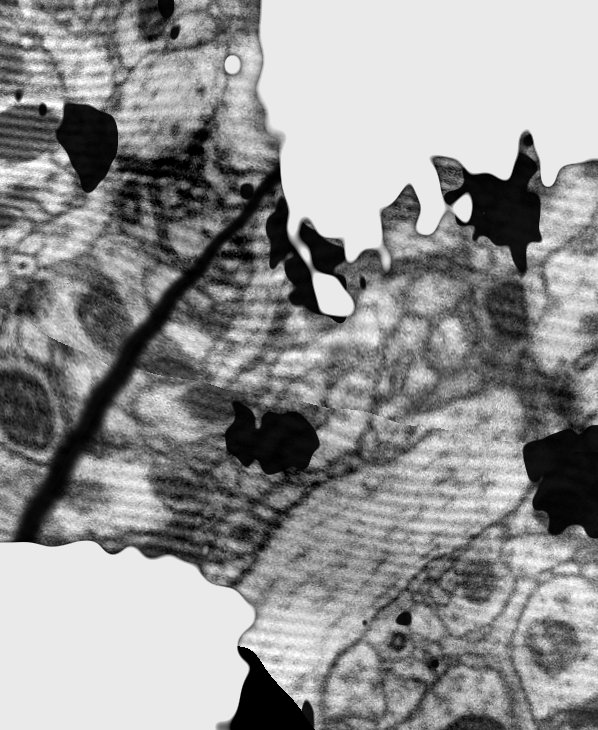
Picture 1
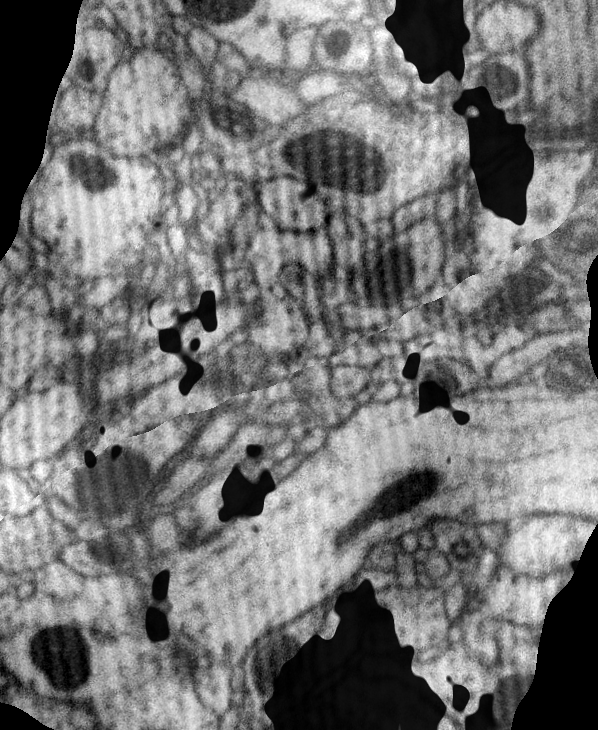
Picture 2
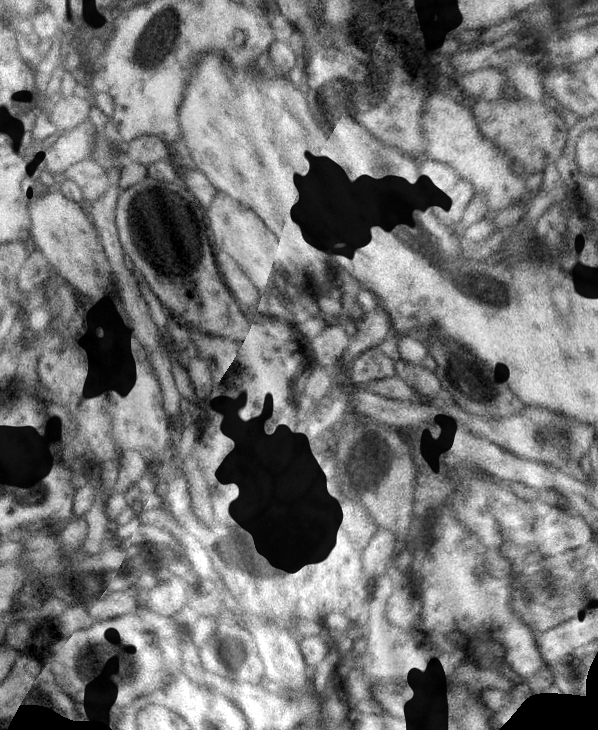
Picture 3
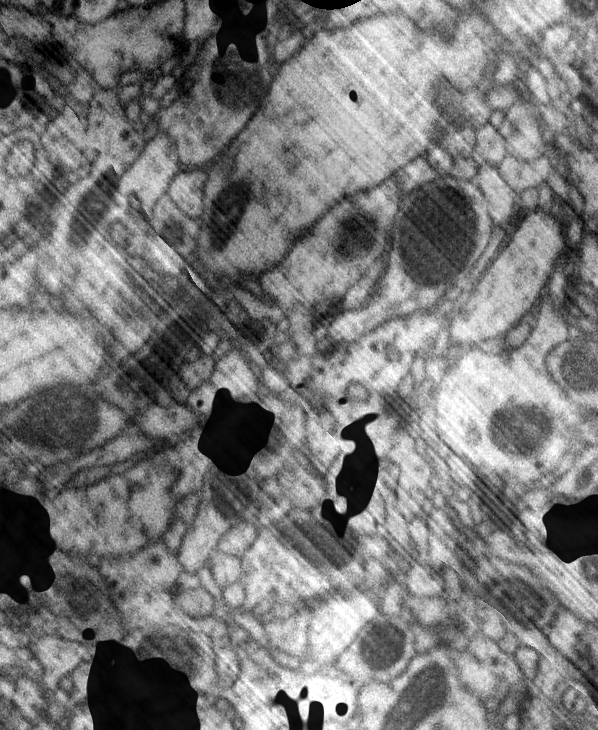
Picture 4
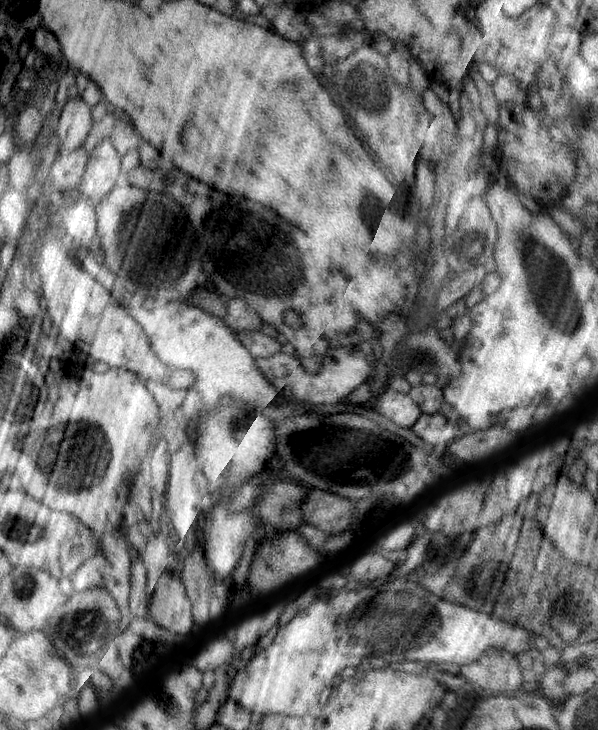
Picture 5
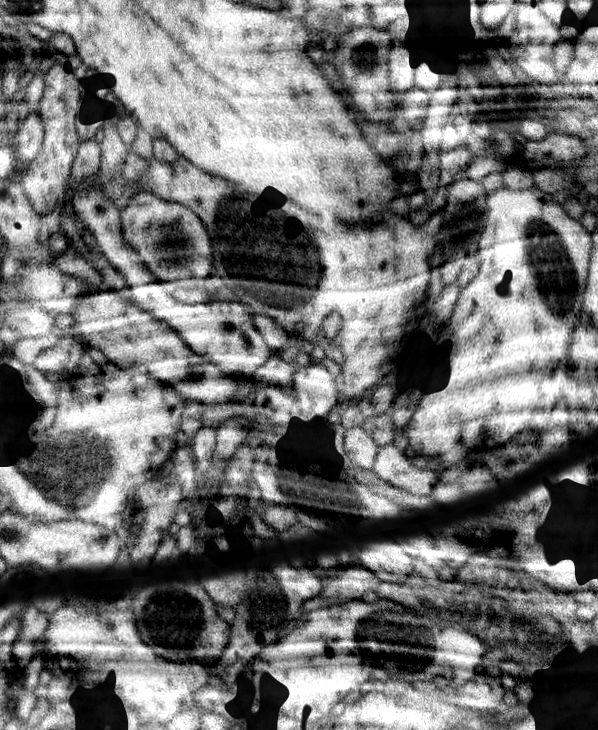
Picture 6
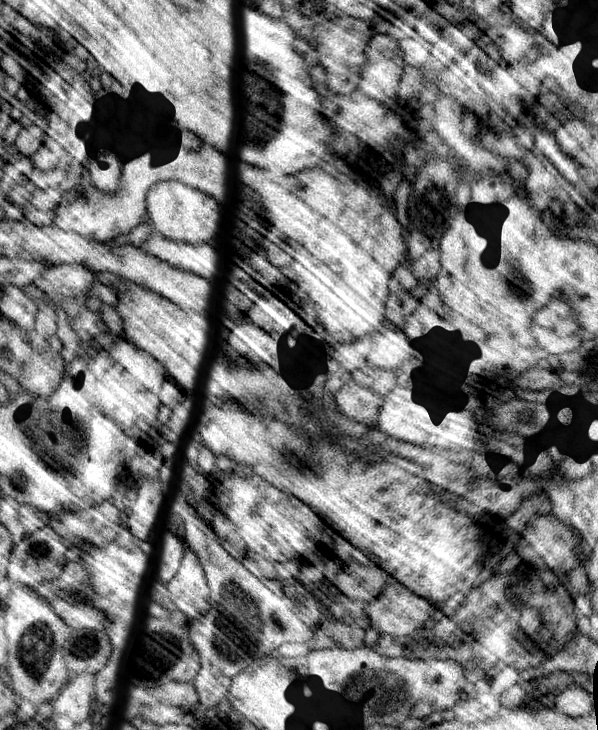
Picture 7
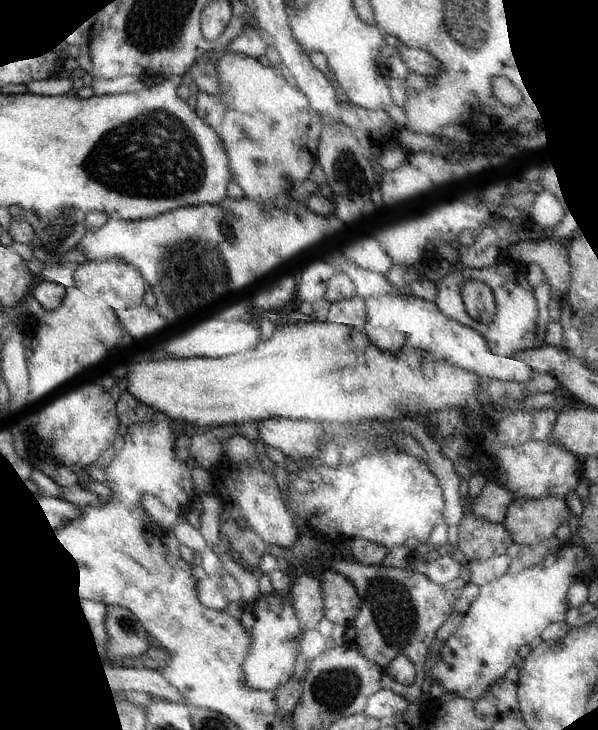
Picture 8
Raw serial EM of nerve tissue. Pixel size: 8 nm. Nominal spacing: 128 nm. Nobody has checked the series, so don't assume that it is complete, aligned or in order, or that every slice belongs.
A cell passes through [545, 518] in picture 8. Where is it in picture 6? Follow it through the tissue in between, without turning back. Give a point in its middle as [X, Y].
[384, 559]

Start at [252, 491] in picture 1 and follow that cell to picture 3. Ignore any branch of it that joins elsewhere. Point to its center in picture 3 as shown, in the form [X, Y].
[422, 381]

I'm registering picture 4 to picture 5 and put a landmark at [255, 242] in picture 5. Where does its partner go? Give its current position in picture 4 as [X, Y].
[352, 227]

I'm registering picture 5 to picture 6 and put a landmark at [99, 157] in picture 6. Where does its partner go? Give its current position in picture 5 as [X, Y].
[84, 158]

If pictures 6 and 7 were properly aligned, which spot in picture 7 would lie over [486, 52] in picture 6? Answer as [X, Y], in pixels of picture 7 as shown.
[488, 28]

